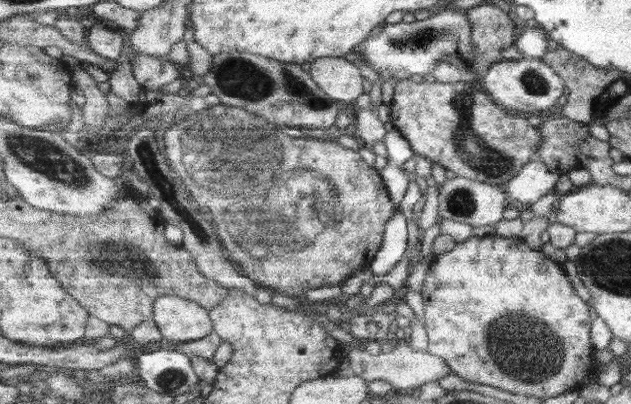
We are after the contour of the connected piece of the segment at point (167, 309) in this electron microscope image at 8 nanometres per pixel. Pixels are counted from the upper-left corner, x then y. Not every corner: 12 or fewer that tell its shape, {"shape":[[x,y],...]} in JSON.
{"shape":[[178,295],[158,298],[166,341],[204,339],[215,331],[209,309]]}

